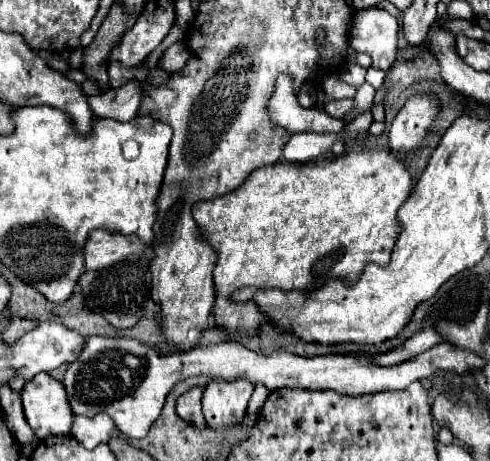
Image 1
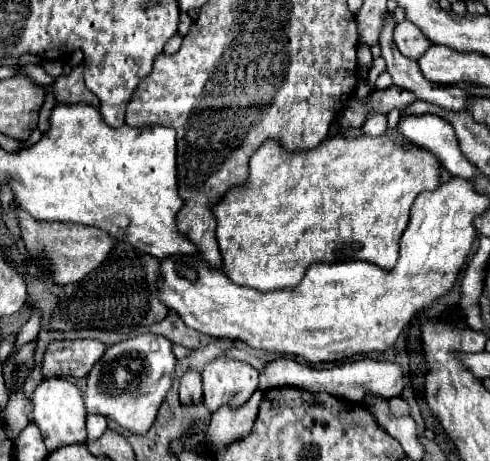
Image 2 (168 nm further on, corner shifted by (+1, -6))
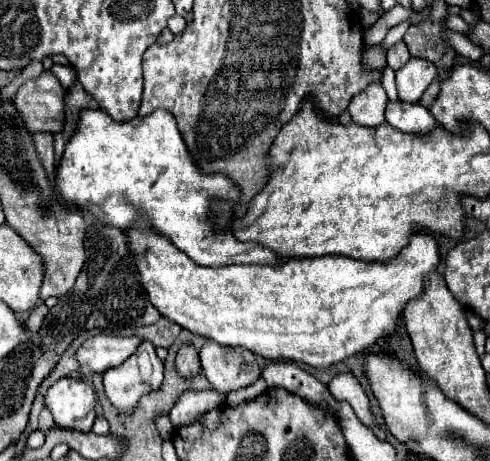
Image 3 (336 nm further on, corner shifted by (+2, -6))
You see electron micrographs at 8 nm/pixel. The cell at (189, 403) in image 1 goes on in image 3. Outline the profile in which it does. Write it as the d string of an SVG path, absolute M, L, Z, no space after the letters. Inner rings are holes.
M184 344L176 354L176 368L182 376L196 376L200 372L200 358L192 344Z

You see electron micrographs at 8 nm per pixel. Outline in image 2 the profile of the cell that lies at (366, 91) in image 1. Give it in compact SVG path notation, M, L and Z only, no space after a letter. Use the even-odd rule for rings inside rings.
M375 58L375 60L373 60L373 68L371 68L369 74L367 74L367 84L369 84L369 86L375 86L375 80L377 80L377 76L379 76L381 72L385 72L385 60L383 60L383 58Z

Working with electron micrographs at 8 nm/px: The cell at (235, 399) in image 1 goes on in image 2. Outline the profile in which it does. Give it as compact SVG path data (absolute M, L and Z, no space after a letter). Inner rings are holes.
M219 356L203 370L203 404L209 412L221 406L243 406L257 390L257 370L235 358Z

